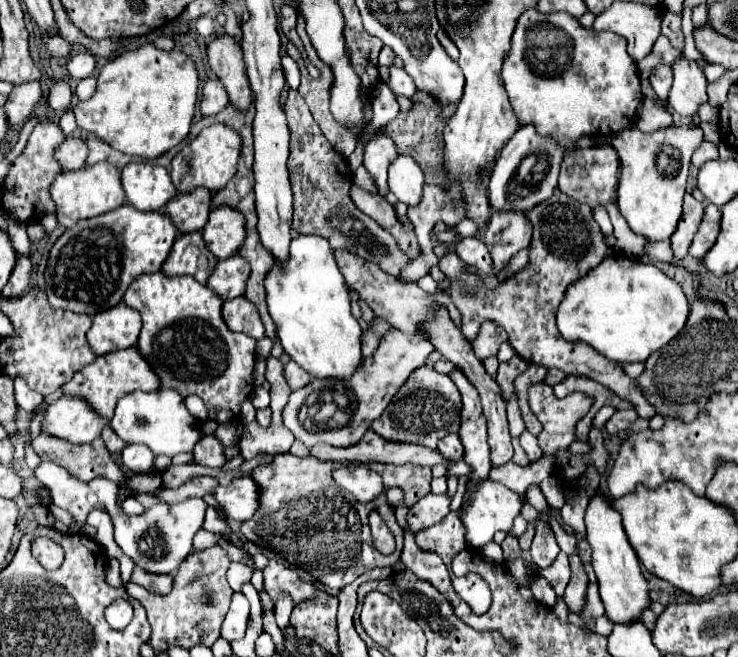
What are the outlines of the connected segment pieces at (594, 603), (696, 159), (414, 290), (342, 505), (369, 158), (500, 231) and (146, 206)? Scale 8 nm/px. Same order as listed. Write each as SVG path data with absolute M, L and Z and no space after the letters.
M588 564L586 566L586 574L588 574L588 598L586 598L586 608L584 612L580 614L580 618L588 620L588 618L596 618L596 616L602 616L604 614L604 604L602 604L602 598L598 594L598 582L596 582L596 576L594 576L594 570L592 566Z
M704 140L704 142L696 148L696 152L692 154L692 164L694 164L694 166L702 166L704 162L714 160L714 158L718 158L718 146Z
M336 250L334 256L336 256L338 268L340 268L340 272L342 272L344 280L346 280L346 286L350 290L354 290L360 296L360 300L364 300L378 318L386 320L392 328L396 328L400 332L406 332L406 334L422 332L428 338L428 342L434 346L434 350L438 350L444 356L444 360L450 360L456 368L460 368L464 372L464 376L476 386L476 390L480 394L482 408L484 408L484 416L488 420L488 446L490 446L492 466L502 466L502 464L510 462L514 450L512 450L512 442L510 442L512 438L510 438L510 432L508 432L506 404L500 398L498 384L484 370L484 364L476 358L476 354L472 350L472 342L454 324L454 320L450 318L448 308L438 304L434 300L434 296L424 292L416 282L394 278L394 276L386 274L378 264L366 262L358 254L352 254L348 250Z
M286 452L272 456L270 464L254 468L252 478L264 490L262 506L258 508L258 514L250 518L250 522L242 524L240 532L244 534L244 538L274 550L290 564L304 568L328 590L338 592L370 568L396 564L402 544L398 544L396 552L390 556L384 556L380 552L368 552L366 514L370 510L370 504L358 504L342 490L328 494L328 466L320 476L318 464L320 460L314 456L298 458Z
M372 134L364 144L364 162L362 166L368 170L368 174L374 178L374 184L378 188L380 196L386 196L390 192L388 188L388 166L398 156L394 142L384 134Z
M522 212L510 214L492 214L486 226L484 244L490 250L494 260L494 268L502 270L504 264L522 248L530 244L530 226L526 226L526 218Z
M146 162L126 164L122 168L122 186L128 202L142 212L164 208L176 194L168 170Z

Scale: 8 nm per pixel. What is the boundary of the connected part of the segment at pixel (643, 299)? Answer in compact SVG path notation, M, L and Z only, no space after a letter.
M622 252L606 258L602 266L596 266L586 274L586 278L580 278L578 284L570 286L566 290L566 298L558 308L556 320L558 330L566 340L582 340L596 348L604 358L612 362L646 362L646 358L666 346L672 338L680 334L690 314L690 302L686 294L682 292L680 284L668 278L660 268L654 264L644 264L636 258L626 258Z

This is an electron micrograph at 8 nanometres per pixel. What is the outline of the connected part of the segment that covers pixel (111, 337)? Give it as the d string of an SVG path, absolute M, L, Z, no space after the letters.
M120 302L112 310L102 310L94 316L92 328L88 330L88 344L98 356L102 356L136 344L140 328L142 322L138 312Z

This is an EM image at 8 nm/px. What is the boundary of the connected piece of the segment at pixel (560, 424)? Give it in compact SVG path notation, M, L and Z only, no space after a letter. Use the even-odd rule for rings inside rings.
M538 382L538 384L532 384L528 388L528 404L532 408L532 412L536 414L536 418L540 420L542 424L542 432L538 436L538 444L540 448L544 450L544 454L556 454L558 460L556 464L572 464L572 470L576 472L584 472L586 470L586 464L592 462L594 466L598 466L600 472L604 472L604 466L608 462L608 452L604 450L604 444L602 444L602 432L598 428L590 430L590 438L588 438L588 444L592 444L592 452L590 454L582 454L582 456L572 456L566 452L566 446L570 446L576 438L574 438L574 426L576 422L592 408L594 400L582 392L572 392L568 394L566 398L556 398L554 396L554 390L552 386L548 386L546 382Z

